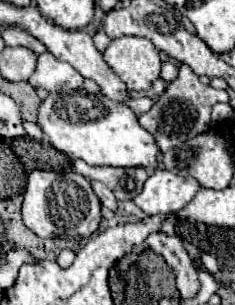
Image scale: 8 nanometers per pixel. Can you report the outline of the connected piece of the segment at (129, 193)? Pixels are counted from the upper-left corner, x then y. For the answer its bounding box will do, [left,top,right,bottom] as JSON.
[72,158,148,202]

